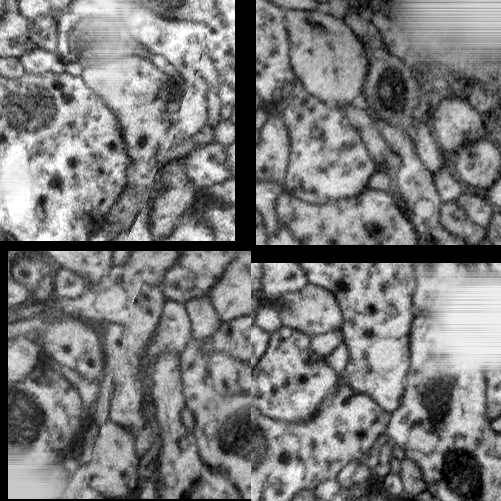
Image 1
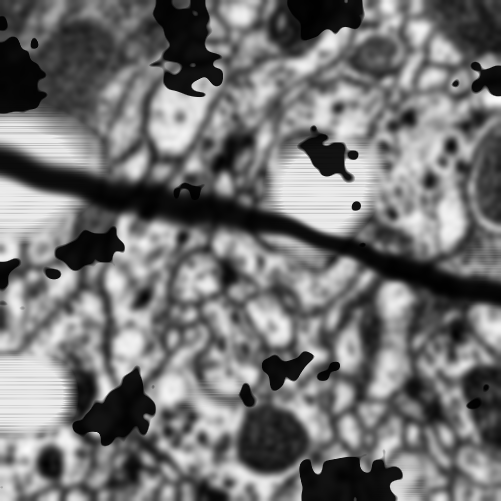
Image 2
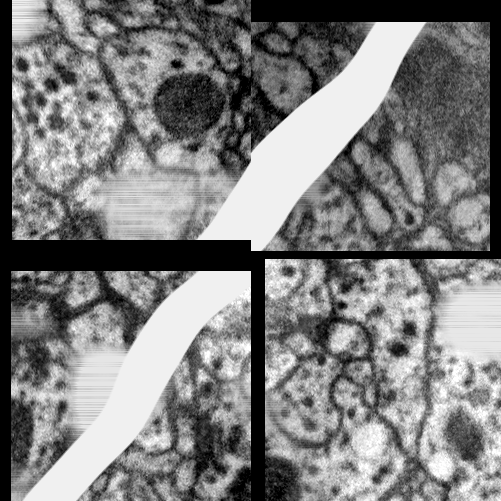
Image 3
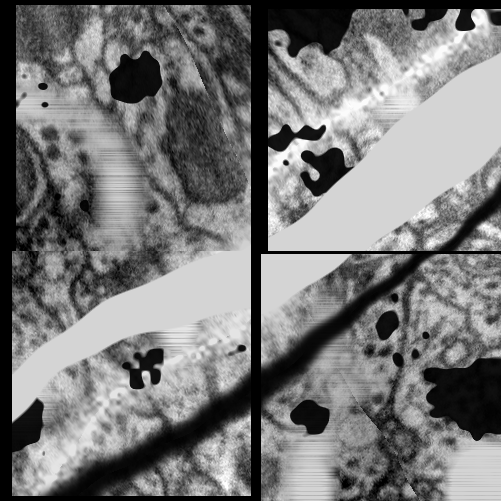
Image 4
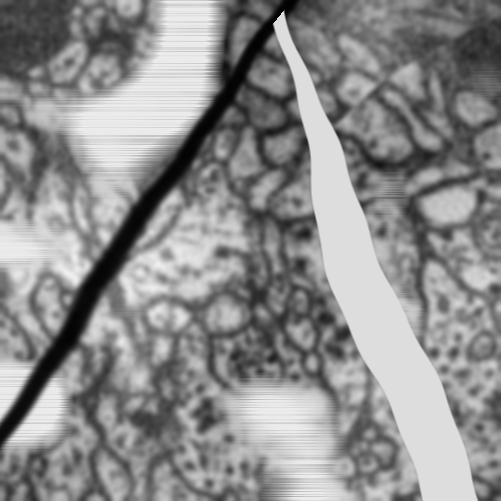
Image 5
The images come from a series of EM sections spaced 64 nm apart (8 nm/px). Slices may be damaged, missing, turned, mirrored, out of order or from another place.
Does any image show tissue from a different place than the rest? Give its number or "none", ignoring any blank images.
none

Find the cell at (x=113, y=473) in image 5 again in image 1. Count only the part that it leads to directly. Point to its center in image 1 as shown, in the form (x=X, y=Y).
(x=142, y=304)

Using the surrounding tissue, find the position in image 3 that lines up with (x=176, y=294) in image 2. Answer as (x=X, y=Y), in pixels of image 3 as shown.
(x=365, y=353)

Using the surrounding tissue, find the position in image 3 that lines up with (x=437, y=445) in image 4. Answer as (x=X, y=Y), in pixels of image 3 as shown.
(x=467, y=493)

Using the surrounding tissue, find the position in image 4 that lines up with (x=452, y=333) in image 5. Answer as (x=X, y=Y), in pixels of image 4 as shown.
(x=429, y=344)

